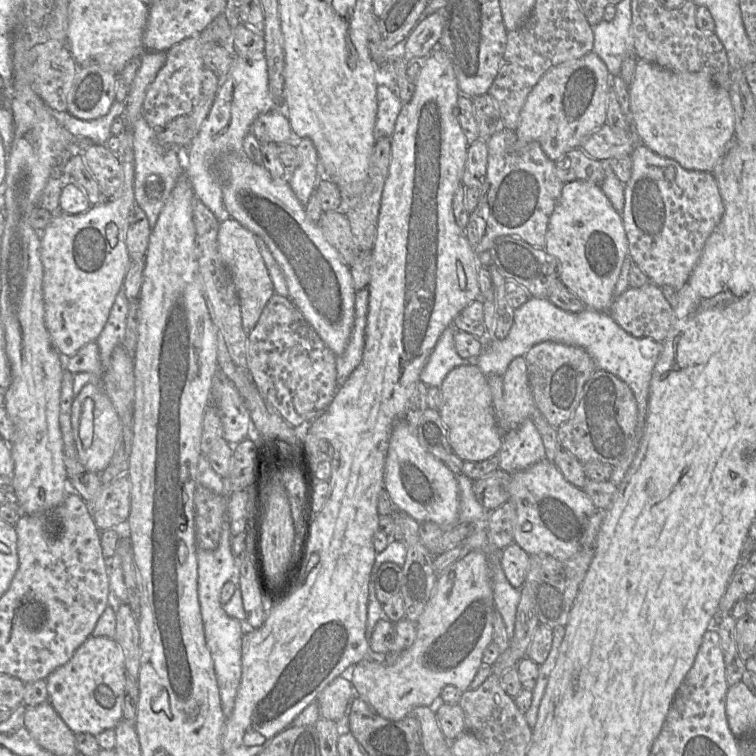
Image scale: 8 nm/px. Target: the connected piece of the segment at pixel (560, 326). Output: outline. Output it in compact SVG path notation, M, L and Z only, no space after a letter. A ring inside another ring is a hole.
M530 296L522 306L514 310L514 321L508 335L501 340L491 339L475 359L475 364L486 376L503 376L514 358L524 357L534 345L544 341L574 345L585 349L594 360L597 369L614 374L633 391L638 408L635 440L628 456L613 466L609 479L615 486L619 486L634 460L644 435L650 382L653 369L662 351L662 342L630 335L608 312L599 312L588 307L578 313L567 312L558 308L546 297Z

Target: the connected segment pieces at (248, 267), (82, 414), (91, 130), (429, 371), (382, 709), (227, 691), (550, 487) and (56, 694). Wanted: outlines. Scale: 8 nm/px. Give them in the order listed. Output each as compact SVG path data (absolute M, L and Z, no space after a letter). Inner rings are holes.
M233 218L220 222L218 251L234 281L240 301L242 326L248 335L257 324L260 315L275 293L273 283L257 246L255 235Z
M100 382L86 384L74 398L71 425L78 460L88 470L101 474L109 465L122 436L122 422Z
M114 102L109 112L95 120L80 120L67 111L52 111L52 115L64 128L75 137L89 138L93 144L103 145L111 136L111 125L116 117L124 116L126 111L125 102Z
M453 325L443 331L420 373L420 381L428 387L440 388L446 375L452 369L474 362L474 360L461 358L456 352L455 331Z
M471 550L464 557L451 564L442 574L438 576L434 592L416 622L415 641L400 655L394 664L385 664L382 656L369 656L352 667L349 672L349 679L356 695L366 701L380 716L388 720L397 721L411 714L412 710L417 706L435 707L435 705L439 702L439 696L442 689L447 685L453 685L461 692L468 690L470 683L483 663L482 657L484 650L492 642L494 610L493 589L488 559L482 551Z
M224 520L221 529L220 540L218 546L214 550L204 550L197 548L197 594L200 607L200 613L203 621L203 630L206 645L211 653L214 663L214 671L219 687L220 700L223 714L229 718L232 714L237 690L242 676L242 638L245 632L250 631L250 626L246 621L239 621L226 614L220 603L220 593L223 585L230 581L237 579L237 561L234 559L230 547L230 527L228 520Z
M544 459L524 470L518 471L514 474L511 474L512 479L509 485L509 494L510 499L508 501L511 501L516 510L516 522L513 527L513 542L516 543L518 546L520 546L528 555L546 555L551 556L553 558L556 558L557 560L565 560L569 557L573 556L574 554L580 552L583 549L586 548L594 548L595 553L595 542L598 535L598 532L600 530L600 526L603 521L604 512L598 509L590 500L590 498L587 496L587 494L580 488L577 488L570 484L564 476L561 474L557 466L548 461L547 459ZM525 521L529 521L532 524L532 528L528 532L524 532L522 529L522 524Z
M90 635L71 658L46 678L48 700L73 733L97 736L123 719L125 659L116 640Z

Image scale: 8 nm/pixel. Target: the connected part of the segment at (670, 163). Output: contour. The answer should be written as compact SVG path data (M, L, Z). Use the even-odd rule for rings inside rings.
M642 143L635 144L631 159L632 175L624 184L624 209L621 213L628 240L628 258L657 286L669 285L679 290L689 279L707 238L724 213L717 181L711 172L686 170L676 161L655 154Z

